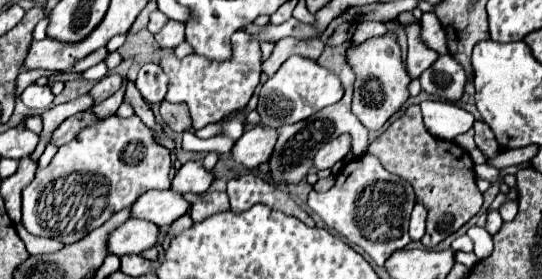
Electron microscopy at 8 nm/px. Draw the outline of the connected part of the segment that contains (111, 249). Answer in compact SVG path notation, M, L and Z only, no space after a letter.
M129 218L125 224L121 224L109 234L107 252L115 256L141 254L143 250L155 246L157 236L159 236L159 228L153 226L151 222Z

